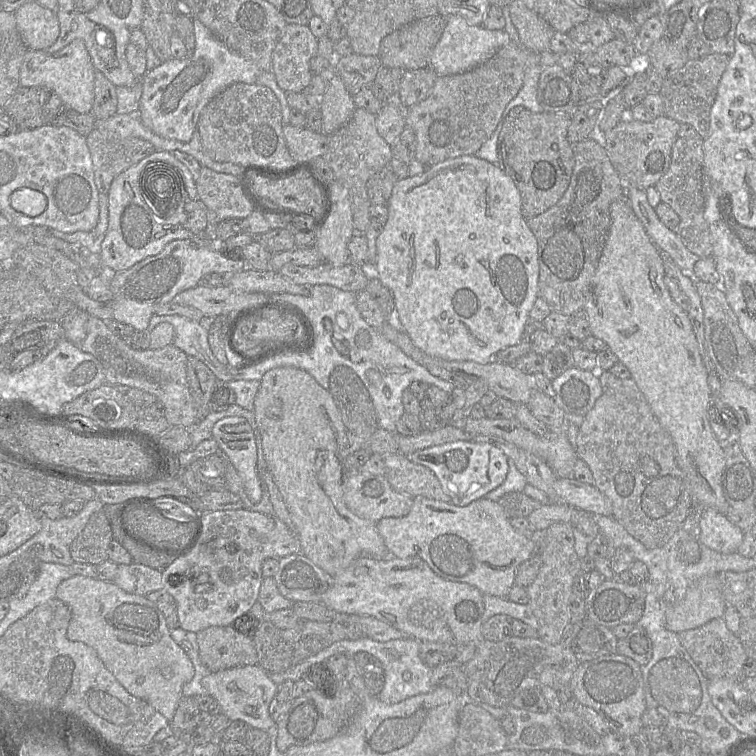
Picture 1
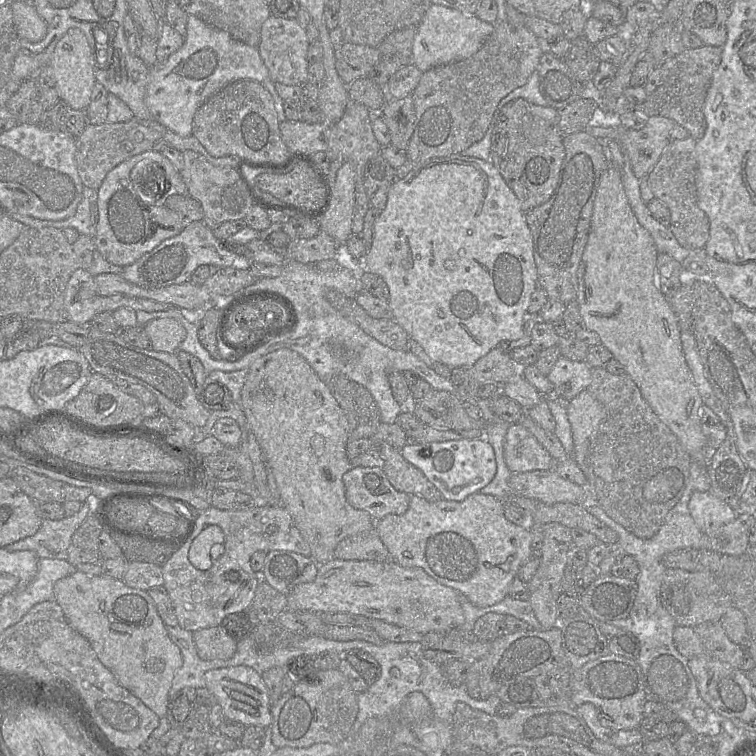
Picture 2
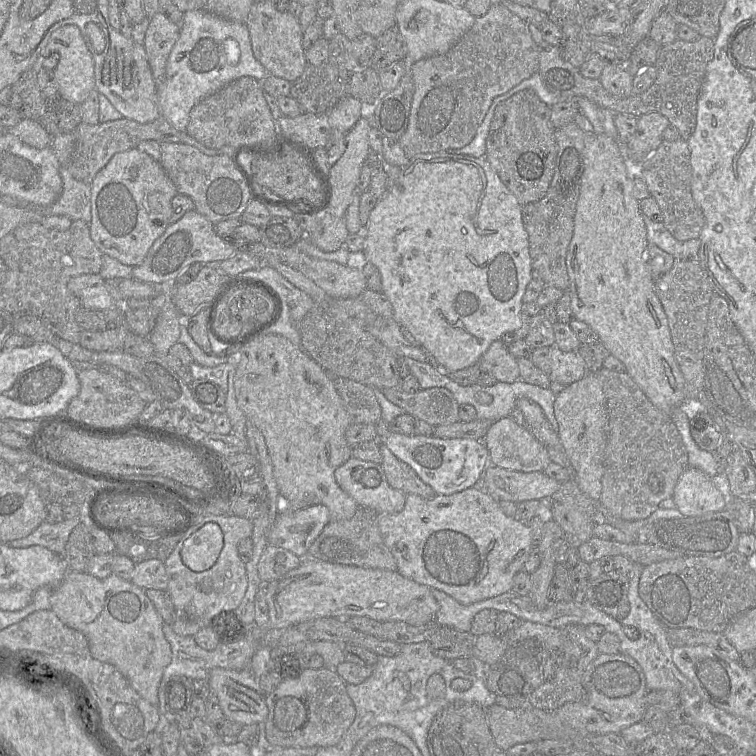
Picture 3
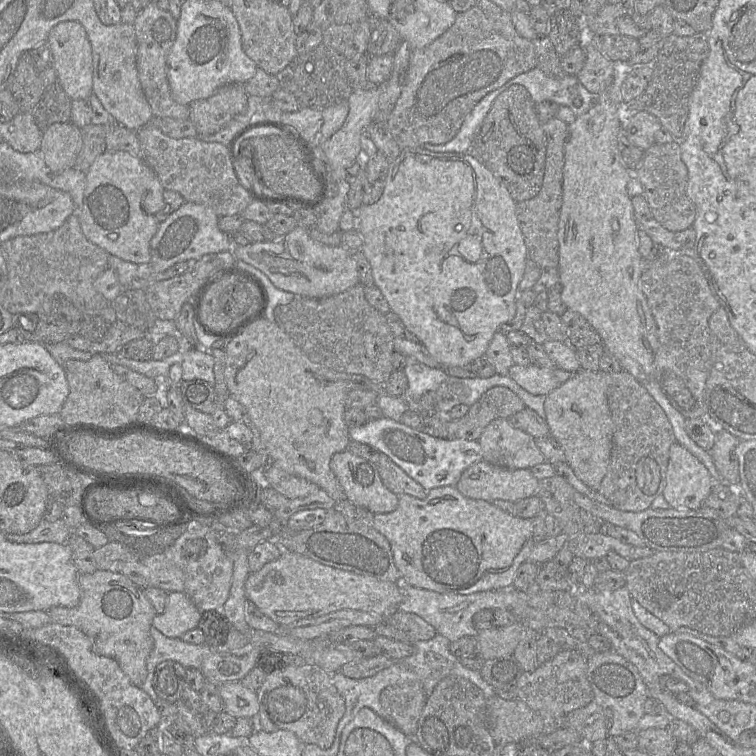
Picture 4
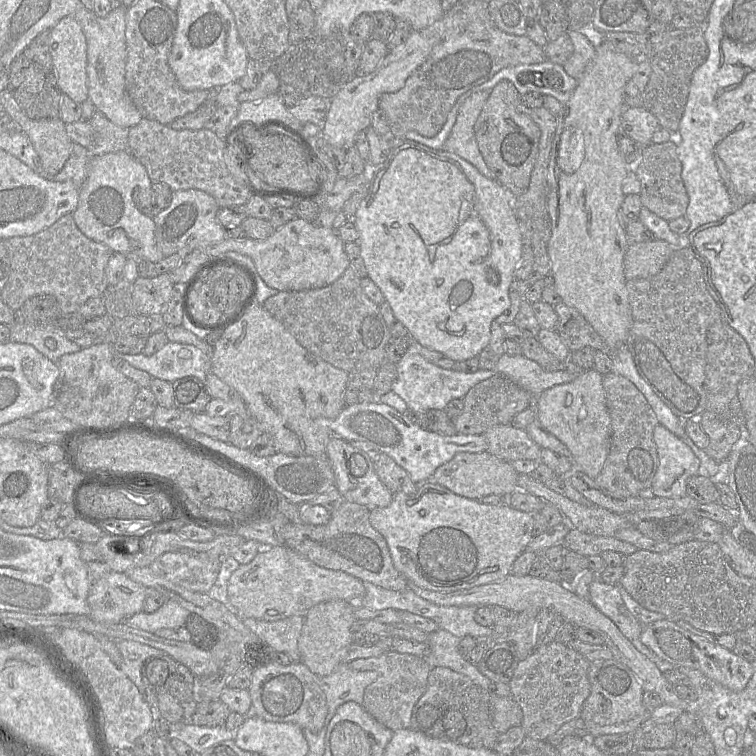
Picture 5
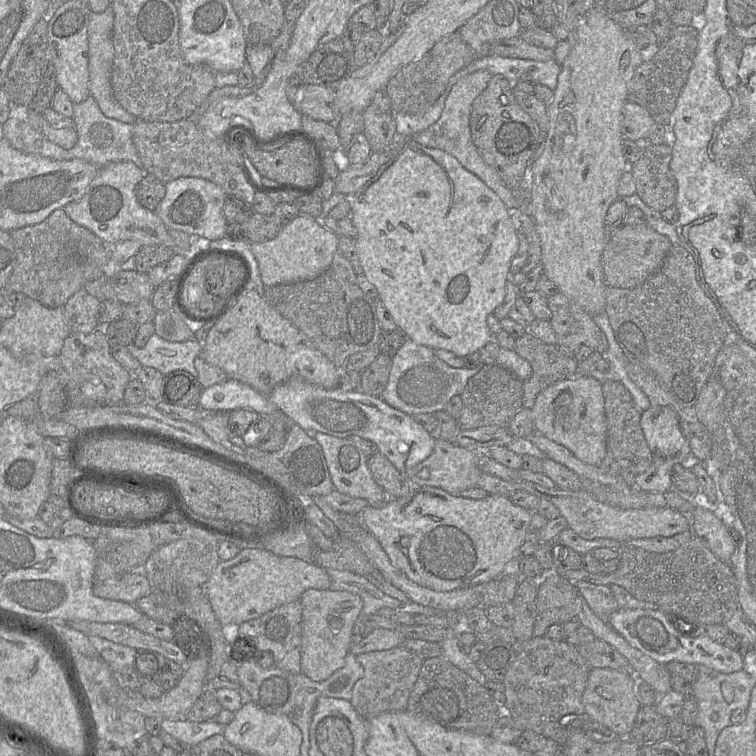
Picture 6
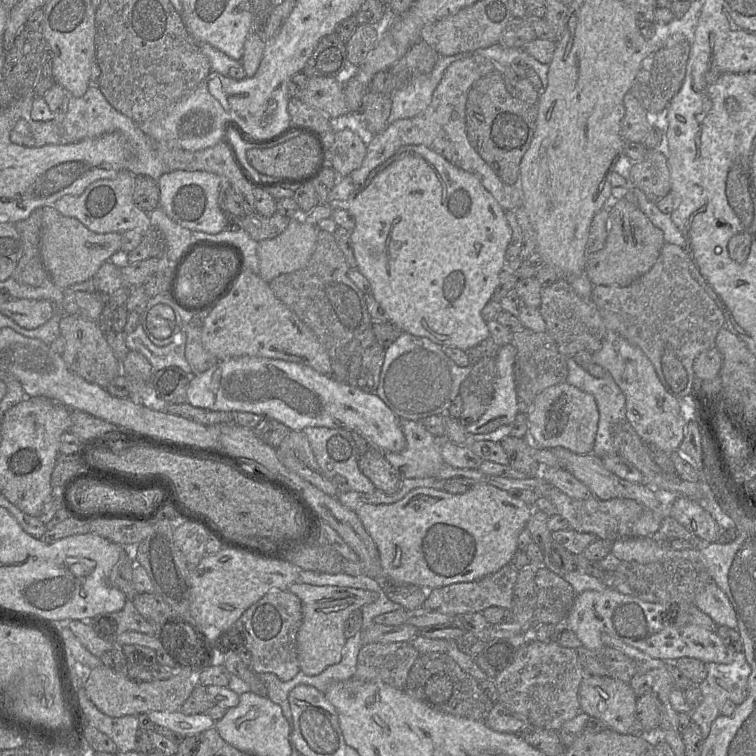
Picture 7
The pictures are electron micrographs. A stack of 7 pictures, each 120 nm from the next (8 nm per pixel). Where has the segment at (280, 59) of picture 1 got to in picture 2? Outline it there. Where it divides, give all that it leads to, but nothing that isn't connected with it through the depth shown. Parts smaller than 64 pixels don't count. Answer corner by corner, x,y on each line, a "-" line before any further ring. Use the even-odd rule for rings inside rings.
271,15
263,23
257,48
273,82
297,86
303,86
308,82
309,44
306,30
297,19
285,19

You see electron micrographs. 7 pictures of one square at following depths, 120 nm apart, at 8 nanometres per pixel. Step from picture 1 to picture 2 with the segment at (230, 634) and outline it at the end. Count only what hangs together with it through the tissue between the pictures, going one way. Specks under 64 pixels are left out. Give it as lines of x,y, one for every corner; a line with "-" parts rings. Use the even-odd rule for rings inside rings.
221,625
193,632
193,639
198,656
203,660
229,659
237,648
237,640

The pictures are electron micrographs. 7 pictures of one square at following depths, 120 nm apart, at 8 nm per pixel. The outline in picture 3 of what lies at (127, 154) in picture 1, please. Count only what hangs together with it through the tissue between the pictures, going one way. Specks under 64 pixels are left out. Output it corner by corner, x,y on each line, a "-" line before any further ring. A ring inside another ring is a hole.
162,116
145,124
124,117
98,124
80,123
75,130
75,149
67,168
75,179
91,185
96,174
107,165
116,153
137,148
138,144
144,140
180,143
185,135
187,132
176,130

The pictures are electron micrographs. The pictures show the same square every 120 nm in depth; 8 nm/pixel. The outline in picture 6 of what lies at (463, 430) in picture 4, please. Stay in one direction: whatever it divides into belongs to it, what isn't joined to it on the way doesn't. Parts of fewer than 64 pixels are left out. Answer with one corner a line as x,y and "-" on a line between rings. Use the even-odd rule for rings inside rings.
498,363
482,364
479,371
467,382
463,392
462,411
457,419
460,430
484,426
507,425
523,407
523,381

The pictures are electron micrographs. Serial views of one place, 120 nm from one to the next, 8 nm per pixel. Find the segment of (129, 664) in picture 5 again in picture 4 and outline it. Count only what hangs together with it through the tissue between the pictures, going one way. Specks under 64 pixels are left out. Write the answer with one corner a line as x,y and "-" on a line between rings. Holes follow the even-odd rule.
153,626
150,628
150,634
153,638
154,646
146,661
148,674
141,687
150,696
156,695
152,683
156,666
159,663
172,660
180,663
185,668
200,669
204,658
219,649
218,647
210,646
206,642
204,644
191,644
180,638
166,637

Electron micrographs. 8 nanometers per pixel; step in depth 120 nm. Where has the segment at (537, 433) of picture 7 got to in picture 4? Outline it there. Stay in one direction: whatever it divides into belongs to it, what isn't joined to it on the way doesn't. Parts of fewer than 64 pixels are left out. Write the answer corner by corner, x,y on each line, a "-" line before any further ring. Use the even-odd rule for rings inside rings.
580,369
564,383
546,395
544,402
545,421
553,437
564,451
566,462
576,476
587,486
598,490
607,473
612,451
613,421
606,394
606,380
603,371

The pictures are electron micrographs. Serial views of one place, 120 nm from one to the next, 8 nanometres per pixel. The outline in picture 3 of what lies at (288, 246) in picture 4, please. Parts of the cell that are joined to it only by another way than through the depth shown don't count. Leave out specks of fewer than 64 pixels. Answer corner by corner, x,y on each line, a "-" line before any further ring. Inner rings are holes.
294,245
279,251
280,259
300,271
332,298
356,298
367,289
362,270
334,261
316,259

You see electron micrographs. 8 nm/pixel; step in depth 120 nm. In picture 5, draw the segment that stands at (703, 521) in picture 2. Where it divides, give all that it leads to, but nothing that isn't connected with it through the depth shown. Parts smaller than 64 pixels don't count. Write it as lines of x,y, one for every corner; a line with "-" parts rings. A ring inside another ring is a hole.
661,424
655,426
653,440
659,465
650,490
658,497
686,496
689,478
702,471
700,460
683,440

